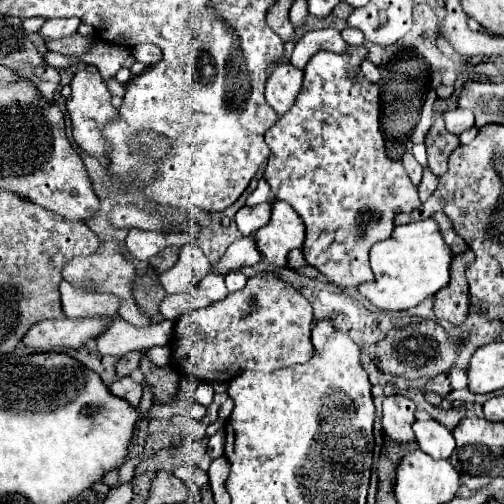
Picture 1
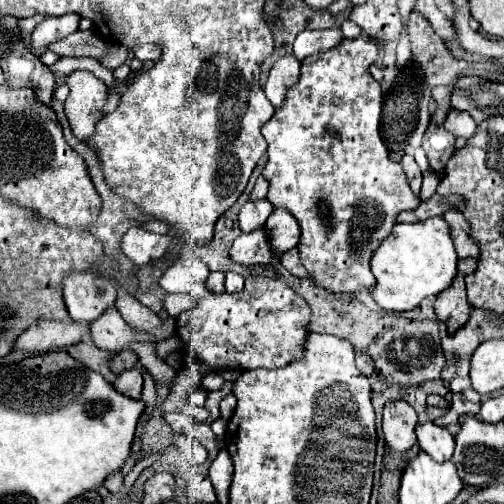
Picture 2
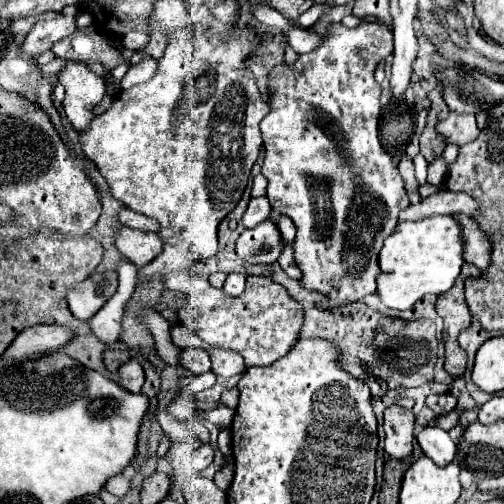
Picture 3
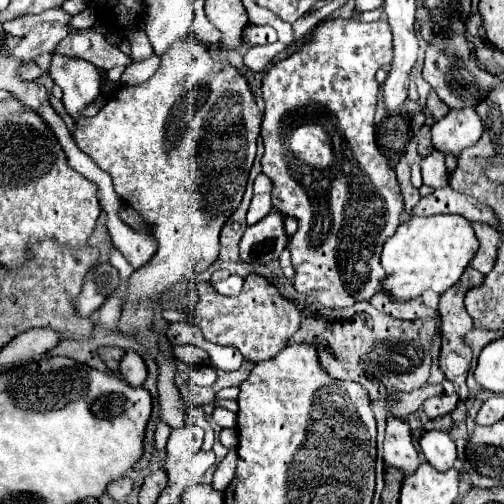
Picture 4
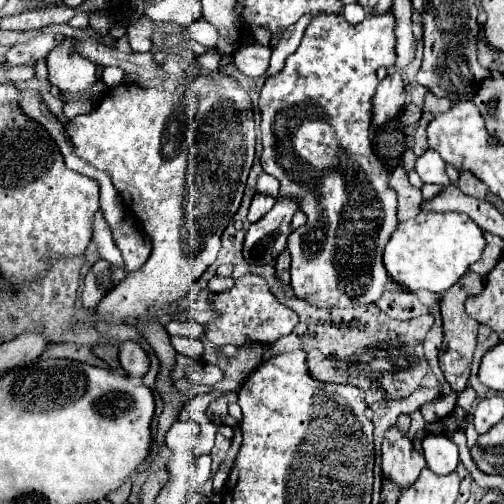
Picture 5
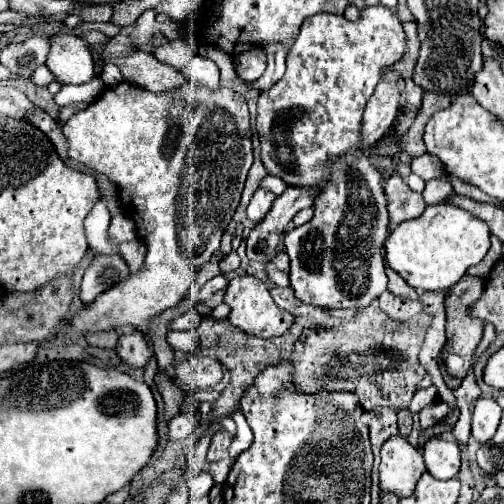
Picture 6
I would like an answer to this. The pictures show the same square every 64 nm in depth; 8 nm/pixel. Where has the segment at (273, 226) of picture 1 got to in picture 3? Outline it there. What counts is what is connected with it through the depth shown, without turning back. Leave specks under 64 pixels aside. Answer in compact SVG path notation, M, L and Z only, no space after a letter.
M278 216L278 218L274 218L274 224L276 224L276 228L280 230L282 242L284 242L284 244L292 244L294 238L296 238L296 226L294 226L292 218L288 218L288 216Z

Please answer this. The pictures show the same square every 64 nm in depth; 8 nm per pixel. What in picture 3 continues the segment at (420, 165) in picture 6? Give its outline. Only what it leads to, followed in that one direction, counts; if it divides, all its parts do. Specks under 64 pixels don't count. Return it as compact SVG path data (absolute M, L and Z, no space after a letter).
M438 158L434 162L430 162L428 166L428 182L436 184L436 186L442 186L444 178L446 178L446 172L448 172L448 164L444 162L444 158Z

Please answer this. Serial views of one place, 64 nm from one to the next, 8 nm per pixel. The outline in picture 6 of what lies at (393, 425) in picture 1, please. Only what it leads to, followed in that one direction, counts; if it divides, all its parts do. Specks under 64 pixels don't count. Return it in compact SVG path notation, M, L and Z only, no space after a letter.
M392 436L382 446L380 462L380 488L396 496L410 496L412 488L424 474L426 464L418 448L406 438Z

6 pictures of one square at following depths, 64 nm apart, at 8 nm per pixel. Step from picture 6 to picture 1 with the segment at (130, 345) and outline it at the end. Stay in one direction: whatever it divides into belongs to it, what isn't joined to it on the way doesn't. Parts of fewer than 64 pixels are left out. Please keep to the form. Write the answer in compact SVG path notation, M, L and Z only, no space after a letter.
M124 376L124 378L116 380L114 384L108 386L108 390L110 390L114 396L124 398L132 408L136 408L138 402L140 402L140 398L142 398L142 386L136 384L130 376Z

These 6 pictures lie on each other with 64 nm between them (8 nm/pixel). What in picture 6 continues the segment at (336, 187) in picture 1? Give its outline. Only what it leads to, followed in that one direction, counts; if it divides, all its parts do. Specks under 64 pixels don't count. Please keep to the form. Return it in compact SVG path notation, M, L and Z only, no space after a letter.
M370 6L362 12L360 20L350 22L344 16L338 14L316 14L310 16L308 20L304 20L300 34L286 58L286 74L268 90L262 90L260 98L258 98L258 138L262 144L262 164L268 170L268 174L274 174L278 178L282 178L288 186L304 186L304 188L320 188L312 208L314 208L314 216L312 220L308 220L304 226L300 228L292 228L286 232L284 236L284 246L286 252L290 256L290 286L294 288L294 294L298 300L302 300L304 304L312 304L318 308L358 308L358 306L370 306L372 300L376 300L388 284L388 276L386 276L386 264L384 264L384 242L390 236L390 216L388 216L388 198L384 192L384 184L382 184L382 172L370 162L370 158L362 152L360 148L360 128L362 128L362 114L366 108L368 98L374 94L376 84L380 82L380 70L386 66L396 64L404 54L404 30L402 30L402 22L398 18L398 14L390 8L384 6Z

